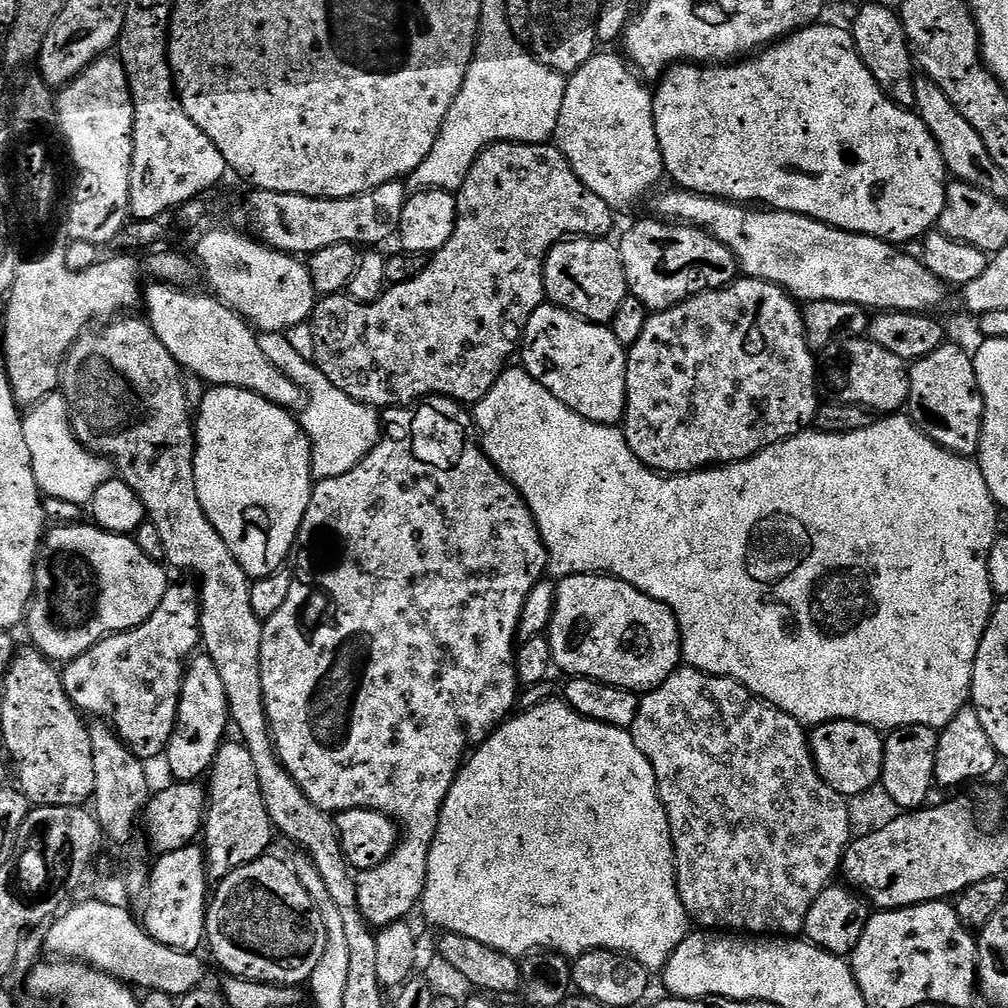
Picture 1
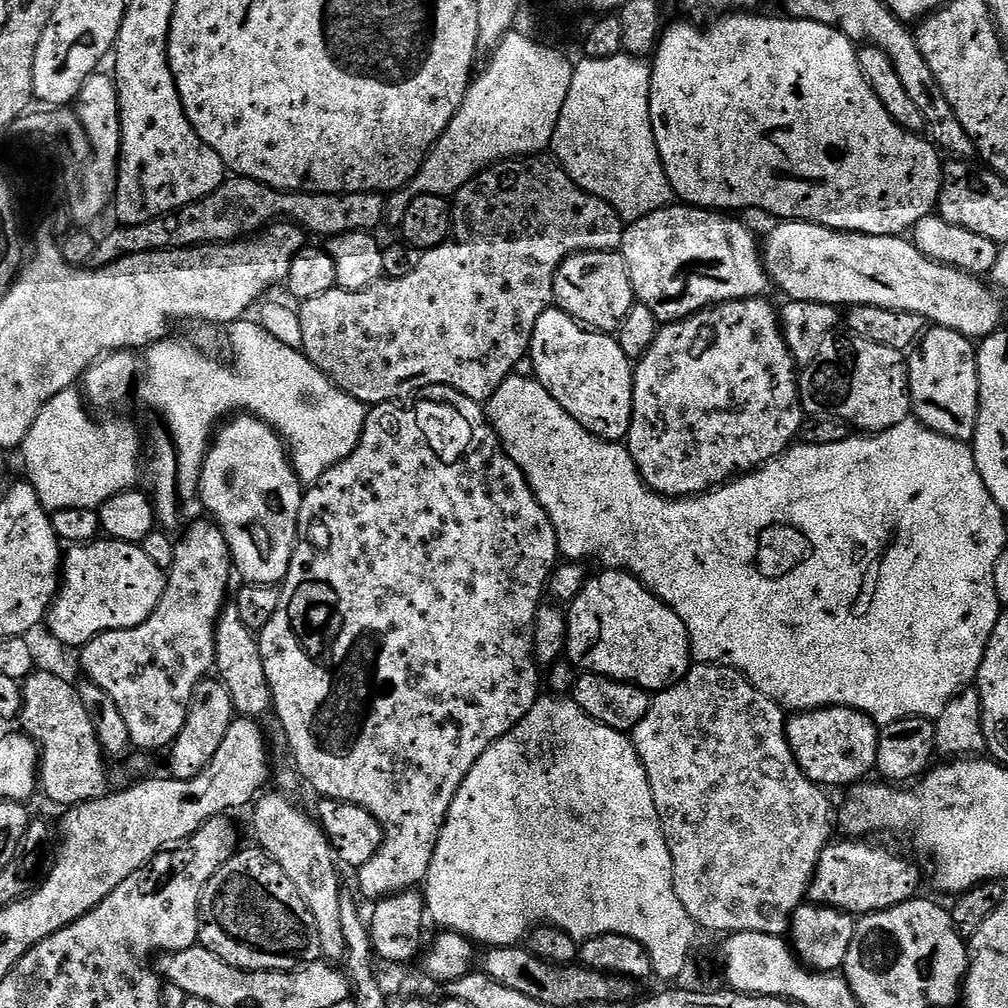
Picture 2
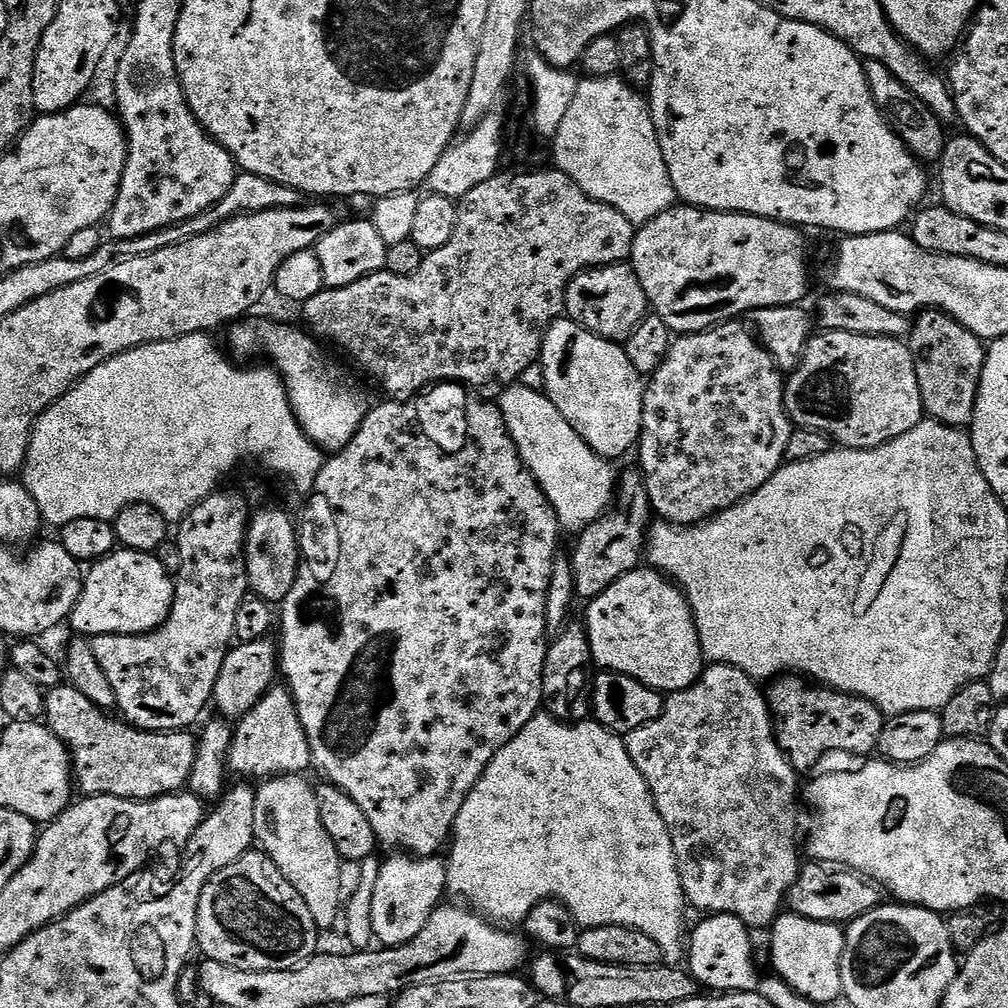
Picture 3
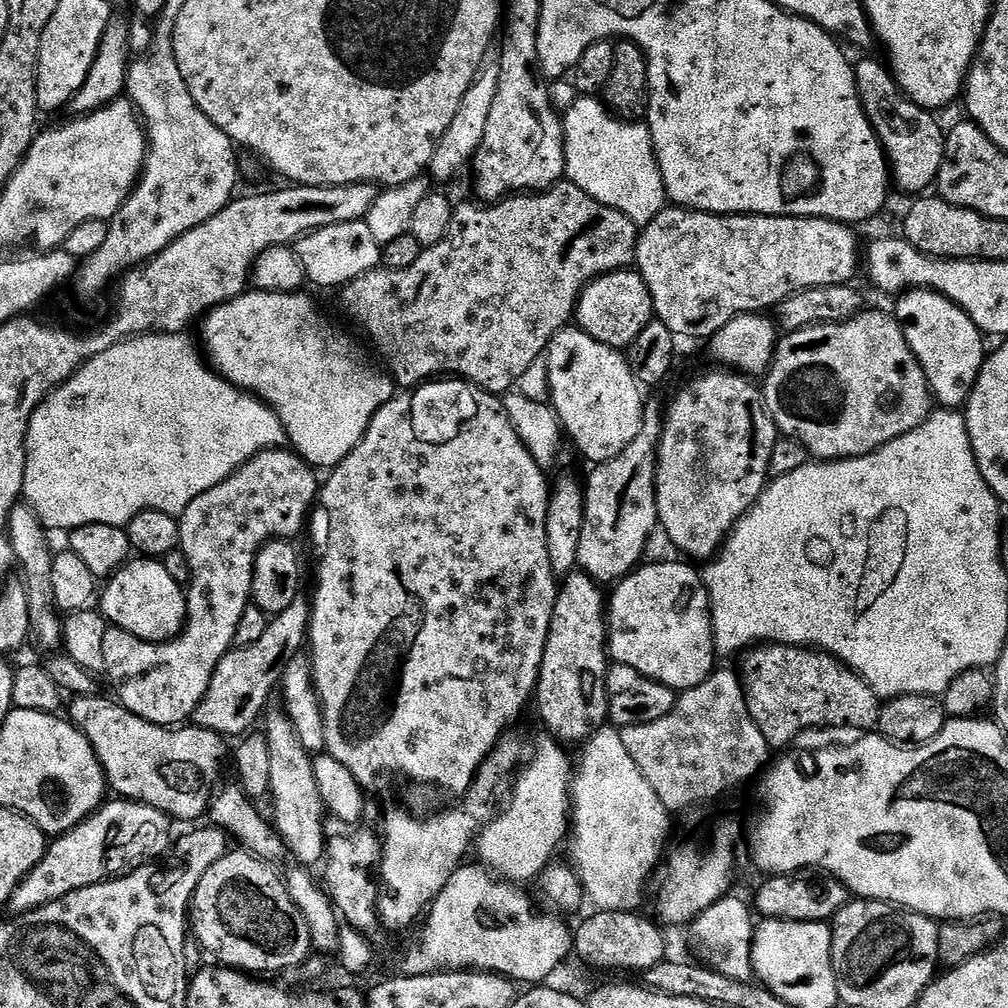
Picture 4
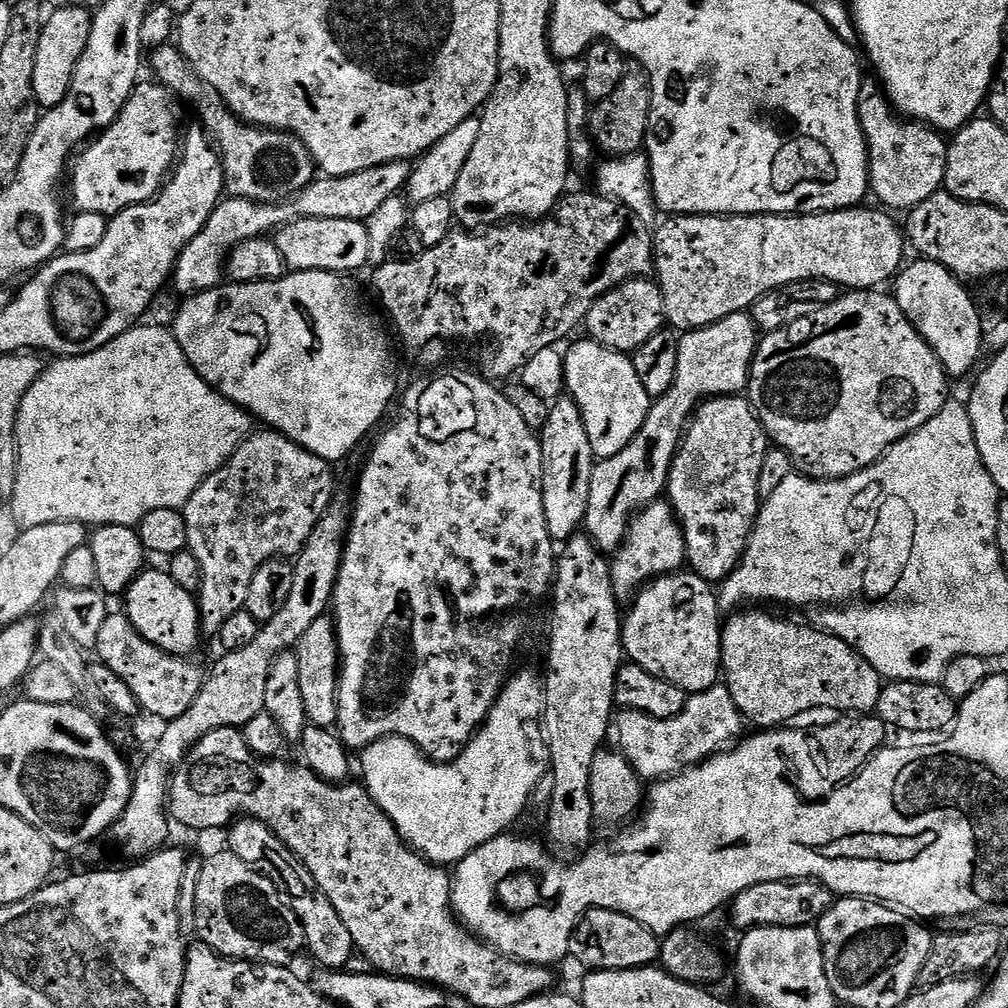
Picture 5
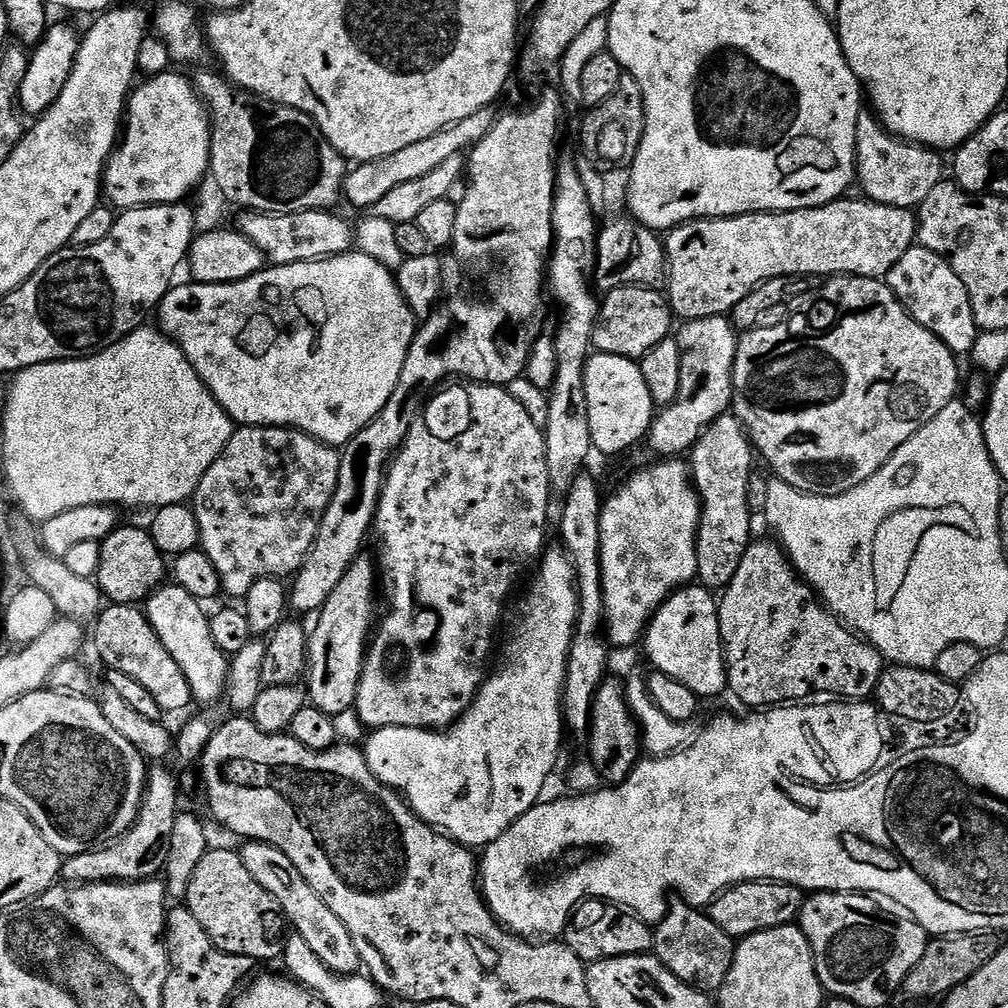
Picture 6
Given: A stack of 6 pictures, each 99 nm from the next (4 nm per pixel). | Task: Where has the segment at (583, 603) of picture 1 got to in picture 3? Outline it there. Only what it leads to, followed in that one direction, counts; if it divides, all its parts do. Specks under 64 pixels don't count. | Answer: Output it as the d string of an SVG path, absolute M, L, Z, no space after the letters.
M641 566L630 570L626 574L622 574L613 584L606 586L593 600L587 601L586 608L588 608L586 631L590 650L592 651L592 663L597 669L626 674L630 678L634 678L638 682L650 686L654 691L661 694L681 692L699 680L701 672L703 672L706 667L706 661L704 659L704 651L700 649L700 639L698 638L696 623L694 622L694 614L690 610L688 600L685 598L680 585L673 584L664 573L656 571L656 569L651 566Z

